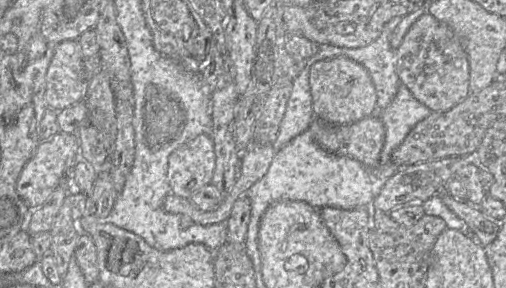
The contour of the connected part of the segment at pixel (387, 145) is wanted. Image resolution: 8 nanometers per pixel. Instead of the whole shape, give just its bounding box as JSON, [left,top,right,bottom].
[373,84,432,165]

